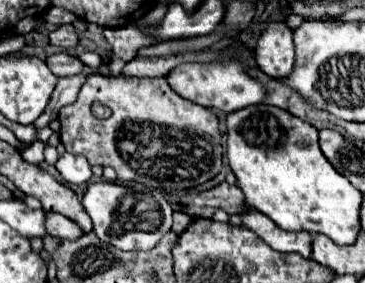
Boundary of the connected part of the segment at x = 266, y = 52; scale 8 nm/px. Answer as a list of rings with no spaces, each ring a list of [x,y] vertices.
[[[269,23],[257,41],[255,55],[257,65],[265,75],[273,79],[289,77],[295,63],[293,31],[285,23]]]

